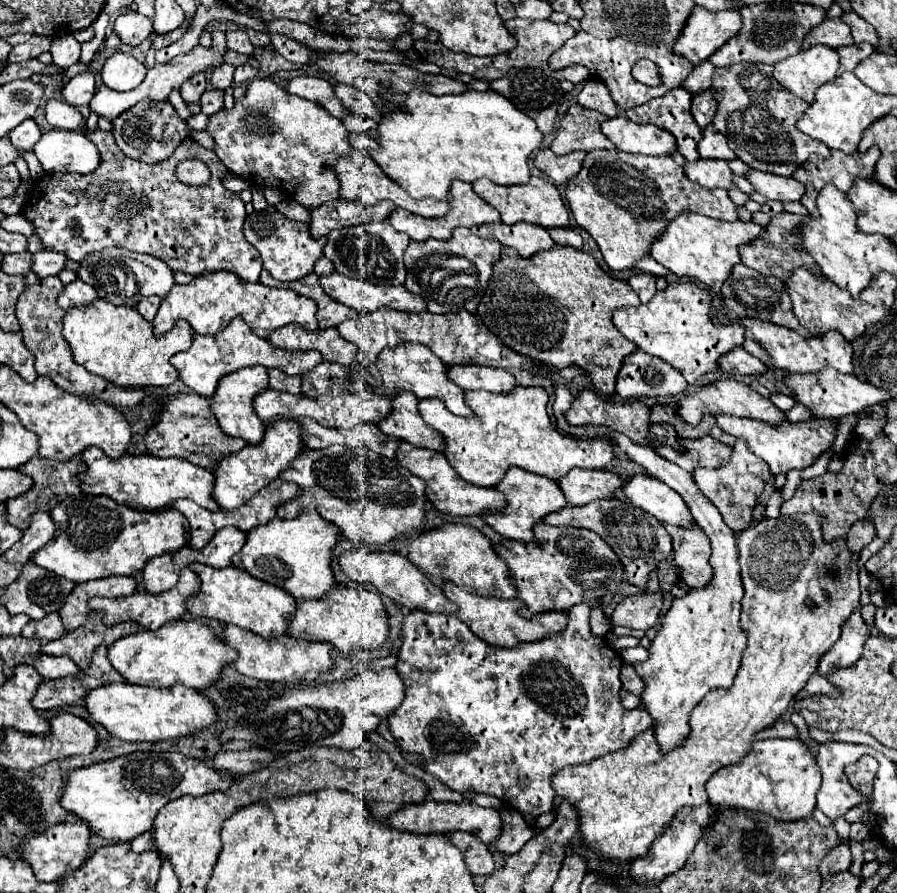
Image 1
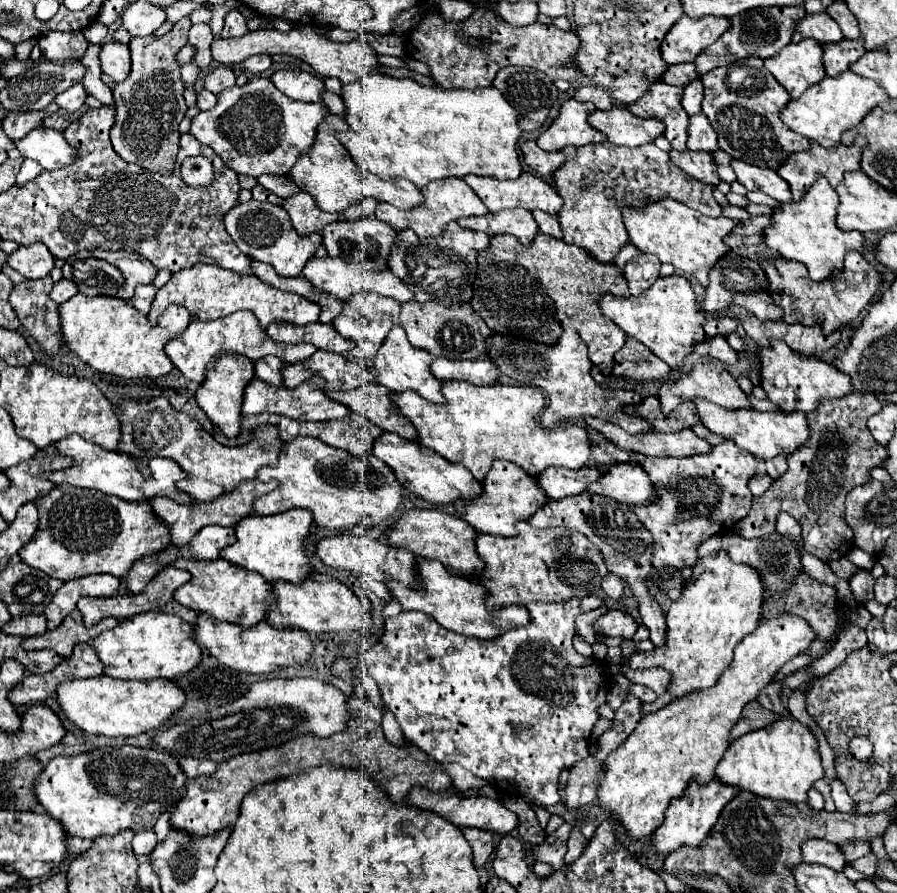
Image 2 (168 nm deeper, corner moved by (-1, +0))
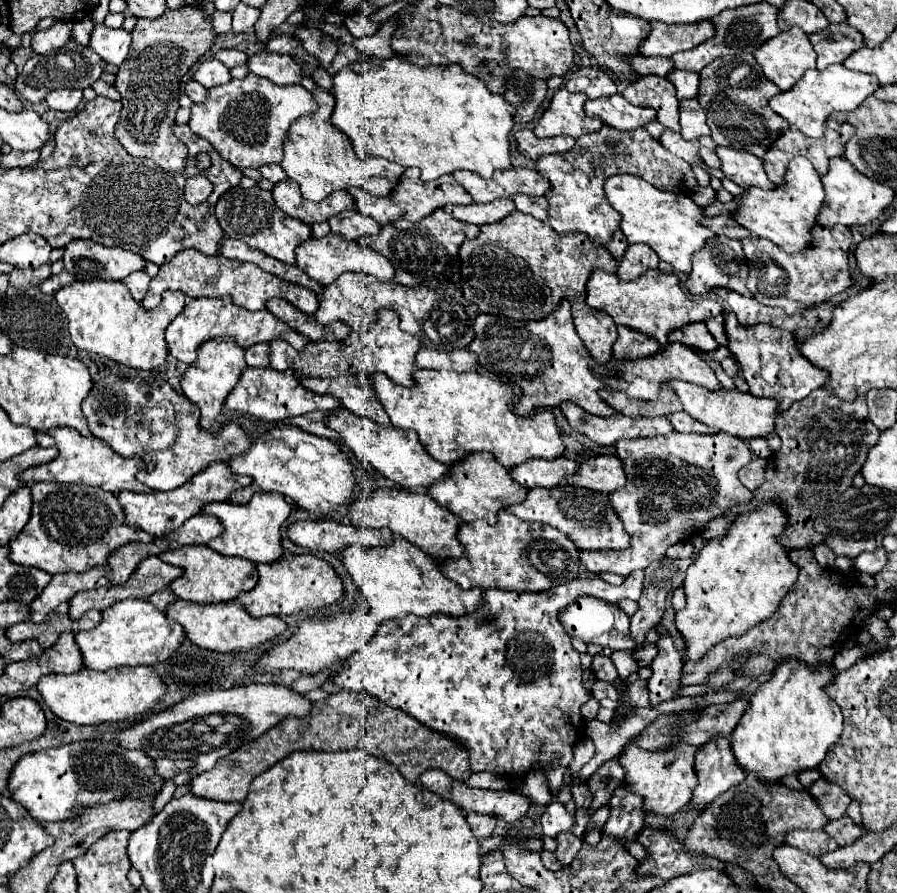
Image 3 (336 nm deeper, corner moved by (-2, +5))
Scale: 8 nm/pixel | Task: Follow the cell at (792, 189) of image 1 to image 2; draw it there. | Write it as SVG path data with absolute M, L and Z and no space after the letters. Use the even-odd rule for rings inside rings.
M732 162L730 164L738 176L738 182L746 186L746 190L760 190L772 198L776 198L778 202L792 202L792 192L790 192L790 184L778 176L776 170L768 170L768 168L758 168L758 166L750 166L746 162Z

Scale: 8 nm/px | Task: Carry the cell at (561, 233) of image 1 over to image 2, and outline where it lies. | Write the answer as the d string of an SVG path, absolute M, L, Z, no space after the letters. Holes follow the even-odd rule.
M534 210L532 214L534 214L534 218L536 218L536 222L538 222L538 226L540 226L540 230L542 230L544 234L562 238L562 226L560 226L558 216L546 214L546 212L542 212L542 210Z

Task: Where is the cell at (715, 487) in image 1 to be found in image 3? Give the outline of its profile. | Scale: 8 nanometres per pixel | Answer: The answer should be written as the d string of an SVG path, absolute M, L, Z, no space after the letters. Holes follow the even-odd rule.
M673 431L655 437L619 439L613 447L623 463L627 483L609 493L609 501L623 521L631 545L619 551L581 551L581 561L591 573L611 571L629 575L633 569L643 569L661 559L667 547L679 543L683 537L691 537L695 521L711 521L715 517L713 509L727 509L753 497L737 479L737 471L751 461L751 451L743 439L727 433L699 435Z

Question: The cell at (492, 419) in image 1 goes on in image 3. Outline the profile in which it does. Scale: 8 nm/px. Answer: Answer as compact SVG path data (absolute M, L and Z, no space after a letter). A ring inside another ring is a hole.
M417 369L413 371L413 381L415 385L401 387L395 385L385 373L357 373L359 381L373 389L377 399L381 401L385 413L389 415L391 423L399 429L411 429L417 433L419 443L425 447L425 451L449 465L465 457L467 453L477 453L477 451L487 451L499 461L503 467L515 467L521 465L529 459L555 459L563 453L563 441L559 437L559 427L555 425L553 415L537 413L531 417L521 417L513 411L513 391L507 383L495 381L491 377L479 375L475 371L471 373L455 373L455 371L427 371L427 369Z

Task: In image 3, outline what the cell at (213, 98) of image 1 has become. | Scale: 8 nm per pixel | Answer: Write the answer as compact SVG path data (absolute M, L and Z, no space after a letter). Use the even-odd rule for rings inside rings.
M189 81L187 85L185 85L185 89L183 89L183 93L193 101L193 103L199 103L199 101L205 101L205 87L203 85L199 85L197 81Z

